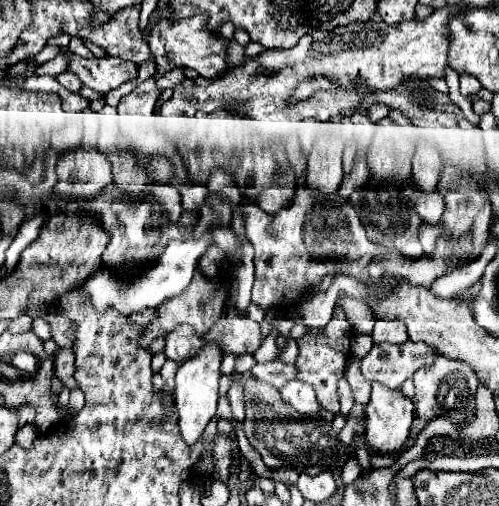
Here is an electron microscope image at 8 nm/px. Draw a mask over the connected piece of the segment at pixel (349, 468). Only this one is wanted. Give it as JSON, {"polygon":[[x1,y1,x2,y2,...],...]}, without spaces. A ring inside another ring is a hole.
{"polygon":[[349,459,342,467,341,479,345,486,353,483,361,475,361,465,357,459]]}

